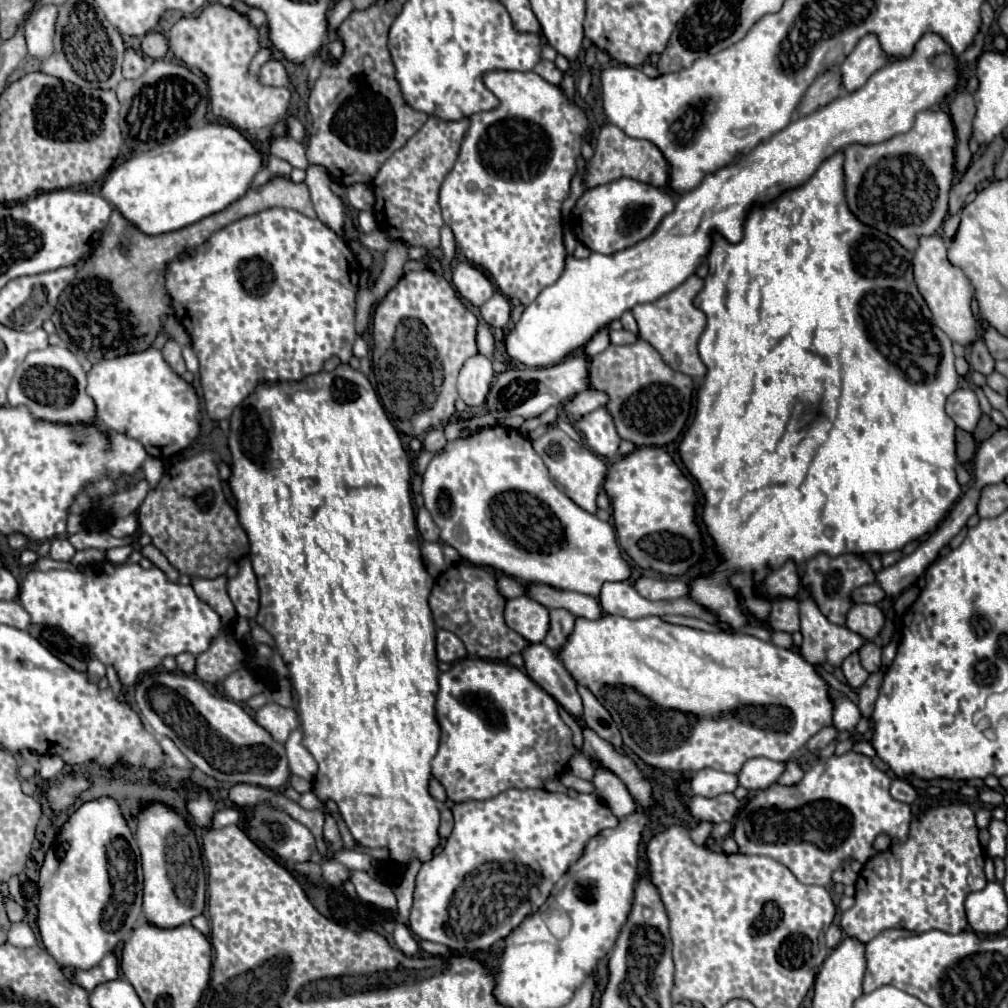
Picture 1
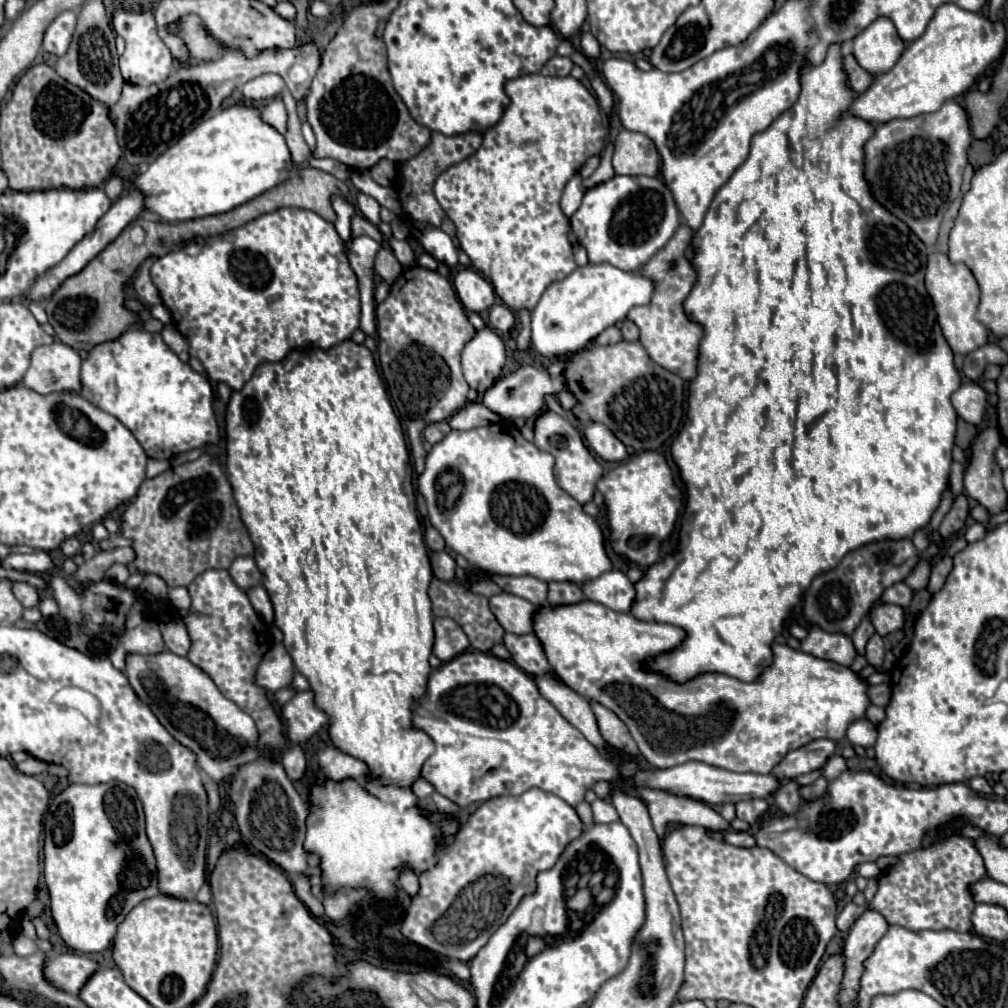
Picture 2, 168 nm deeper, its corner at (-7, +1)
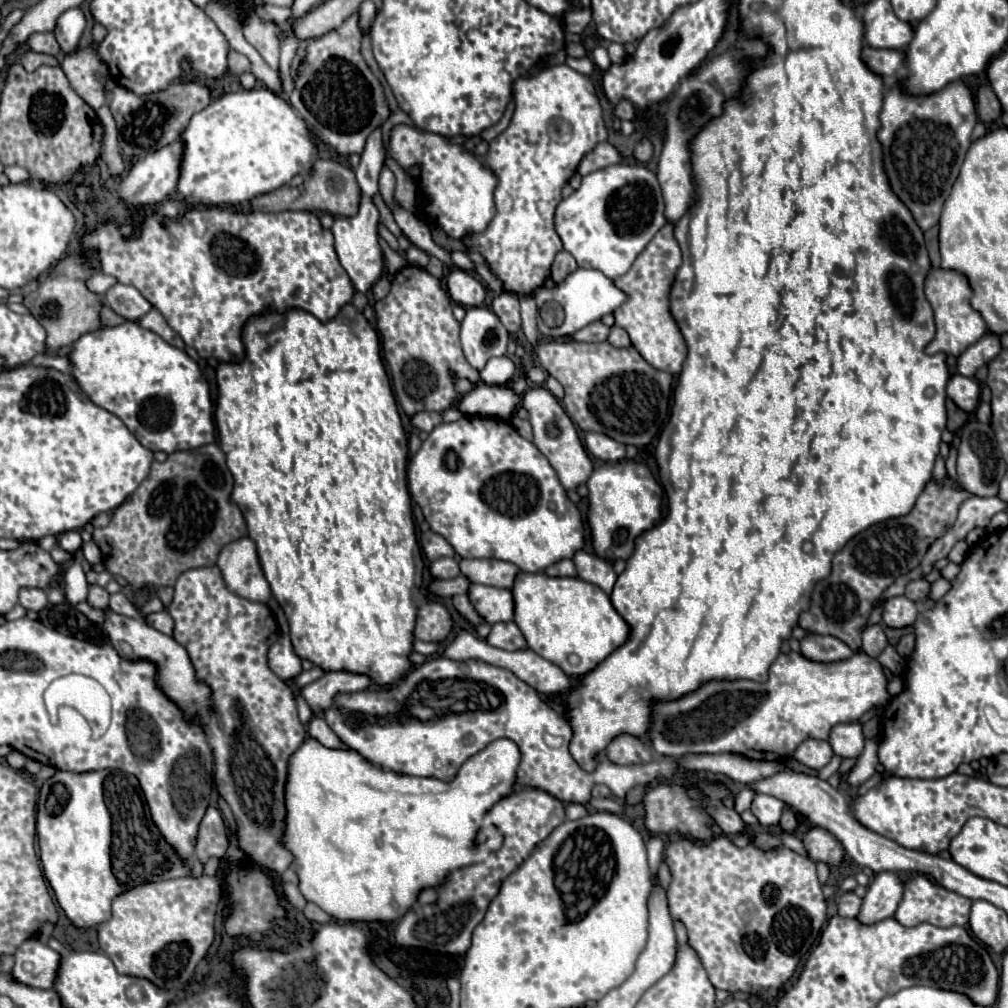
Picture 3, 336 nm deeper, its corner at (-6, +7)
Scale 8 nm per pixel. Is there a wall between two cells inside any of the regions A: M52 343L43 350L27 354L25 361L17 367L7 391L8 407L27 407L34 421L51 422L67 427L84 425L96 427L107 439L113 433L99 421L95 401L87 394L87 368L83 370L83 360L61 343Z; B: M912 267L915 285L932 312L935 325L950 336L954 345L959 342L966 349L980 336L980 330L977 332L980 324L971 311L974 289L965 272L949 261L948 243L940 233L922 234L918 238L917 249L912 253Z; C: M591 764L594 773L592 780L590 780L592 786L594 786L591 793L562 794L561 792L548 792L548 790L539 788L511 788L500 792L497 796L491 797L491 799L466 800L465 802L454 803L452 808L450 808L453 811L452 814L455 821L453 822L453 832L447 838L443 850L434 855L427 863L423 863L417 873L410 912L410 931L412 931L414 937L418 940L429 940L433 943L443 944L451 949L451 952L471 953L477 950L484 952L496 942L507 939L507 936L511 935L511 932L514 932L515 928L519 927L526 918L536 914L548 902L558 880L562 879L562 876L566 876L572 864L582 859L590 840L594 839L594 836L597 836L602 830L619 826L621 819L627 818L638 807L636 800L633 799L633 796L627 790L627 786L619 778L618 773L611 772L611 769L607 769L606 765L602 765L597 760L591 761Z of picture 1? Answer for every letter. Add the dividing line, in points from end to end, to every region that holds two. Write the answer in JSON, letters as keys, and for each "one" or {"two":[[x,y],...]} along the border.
{"A":"one","B":"one","C":{"two":[[593,789],[606,801],[610,809],[620,819]]}}

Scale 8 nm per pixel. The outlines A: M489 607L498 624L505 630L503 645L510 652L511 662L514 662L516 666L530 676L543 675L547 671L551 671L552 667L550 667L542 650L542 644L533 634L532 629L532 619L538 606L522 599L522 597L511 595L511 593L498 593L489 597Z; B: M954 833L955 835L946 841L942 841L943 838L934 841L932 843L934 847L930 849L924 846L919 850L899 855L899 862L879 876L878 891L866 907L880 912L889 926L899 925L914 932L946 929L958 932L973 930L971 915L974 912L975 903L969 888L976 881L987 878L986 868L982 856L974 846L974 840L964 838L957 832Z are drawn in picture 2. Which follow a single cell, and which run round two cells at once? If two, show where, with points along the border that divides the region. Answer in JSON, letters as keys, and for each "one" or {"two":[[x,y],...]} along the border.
{"A":{"two":[[505,632],[514,632],[516,634],[532,633]]},"B":"one"}

